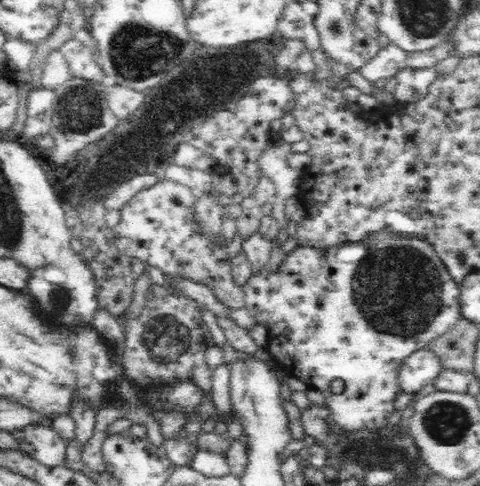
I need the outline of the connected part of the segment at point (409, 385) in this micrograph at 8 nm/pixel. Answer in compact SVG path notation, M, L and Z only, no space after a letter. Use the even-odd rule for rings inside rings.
M434 349L414 351L402 370L401 379L406 397L418 395L423 387L432 385L443 370L443 360Z

